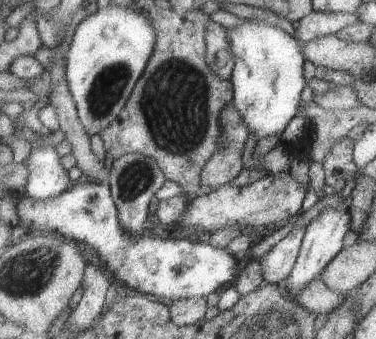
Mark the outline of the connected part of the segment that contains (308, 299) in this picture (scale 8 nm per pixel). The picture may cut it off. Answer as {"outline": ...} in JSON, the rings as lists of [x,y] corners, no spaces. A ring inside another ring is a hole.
{"outline":[[[315,279],[297,296],[291,296],[291,292],[287,292],[287,296],[292,301],[297,301],[311,313],[327,315],[341,307],[349,295],[344,292],[337,292],[329,288],[325,282]]]}

